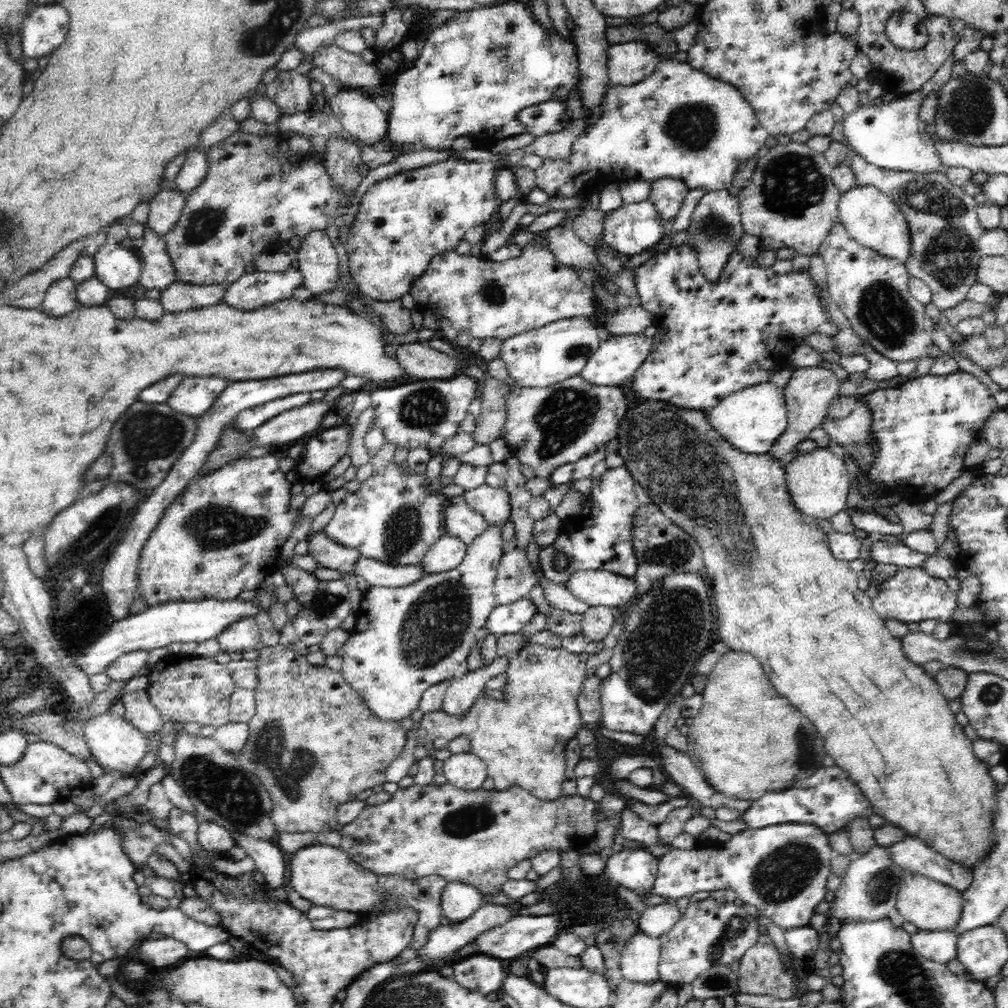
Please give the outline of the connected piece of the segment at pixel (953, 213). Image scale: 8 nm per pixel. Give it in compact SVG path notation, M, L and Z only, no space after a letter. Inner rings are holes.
M851 149L845 161L850 165L858 186L874 186L875 189L880 190L880 193L887 194L906 216L912 238L910 262L905 264L909 276L920 278L920 280L923 280L929 286L933 294L931 302L940 311L958 306L966 298L970 286L978 282L976 272L978 272L978 264L983 258L979 242L985 230L979 225L977 214L979 204L976 203L976 200L964 192L962 187L954 186L954 183L944 173L917 174L880 169L870 165L864 157L854 152L854 149Z

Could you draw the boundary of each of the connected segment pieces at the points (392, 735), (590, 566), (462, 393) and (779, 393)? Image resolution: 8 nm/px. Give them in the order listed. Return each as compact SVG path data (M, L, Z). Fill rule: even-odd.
M260 642L254 646L258 650L259 658L257 662L257 673L259 684L255 687L255 716L247 723L249 725L249 738L244 748L239 753L233 753L242 765L242 768L249 770L260 779L262 786L270 794L273 800L274 810L272 812L272 821L275 824L278 833L296 833L296 832L330 832L336 830L336 811L347 801L357 799L358 794L372 789L375 786L382 785L385 782L386 769L393 760L400 756L400 752L406 746L407 731L400 726L398 722L386 722L376 718L367 709L366 702L355 693L354 688L343 678L342 672L335 672L325 665L313 666L307 662L306 655L288 650L281 644L278 646L264 646Z
M625 467L609 468L599 478L599 482L592 485L592 490L588 500L580 509L580 512L563 521L561 533L556 537L556 540L551 546L544 547L539 550L539 570L541 578L546 578L554 584L566 584L568 578L578 572L578 570L606 570L608 572L623 576L634 577L638 570L638 561L635 557L634 545L631 544L631 531L634 530L634 510L638 510L640 502L634 491L634 484L631 472ZM562 553L566 557L566 570L557 570L553 566L553 558L556 554Z
M461 373L454 378L448 379L422 379L416 382L404 383L400 386L390 388L378 388L374 390L371 396L371 406L375 410L375 417L372 422L379 432L384 434L385 442L388 444L396 444L396 448L412 448L424 447L430 455L436 456L442 448L442 444L460 432L460 422L468 416L468 406L472 404L472 400L478 396L480 383L465 373Z
M770 380L748 386L726 395L716 406L706 410L706 418L710 428L728 441L735 449L744 454L766 454L775 440L784 434L788 424L784 389L774 385Z

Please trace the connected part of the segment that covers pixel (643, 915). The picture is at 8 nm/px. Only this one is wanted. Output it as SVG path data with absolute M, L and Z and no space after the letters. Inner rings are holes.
M677 901L647 907L640 913L639 930L647 936L659 938L669 932L681 916Z

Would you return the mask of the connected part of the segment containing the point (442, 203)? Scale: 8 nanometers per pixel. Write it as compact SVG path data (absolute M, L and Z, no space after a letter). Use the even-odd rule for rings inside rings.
M452 157L416 170L400 172L392 178L372 184L360 198L360 208L345 243L350 257L350 276L360 292L384 302L401 299L410 293L411 283L426 272L435 255L443 251L454 251L471 227L489 226L500 206L495 192L498 171L491 162L466 161Z

